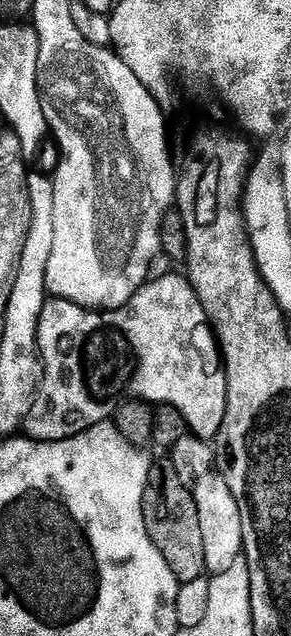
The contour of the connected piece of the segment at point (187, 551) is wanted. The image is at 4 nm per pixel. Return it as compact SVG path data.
M170 463L152 464L143 496L143 514L149 539L153 539L157 551L165 555L169 571L173 571L180 583L193 583L193 579L207 573L205 542L201 536L201 515L197 515L194 492L188 485L181 483L181 479L177 479L177 471Z

